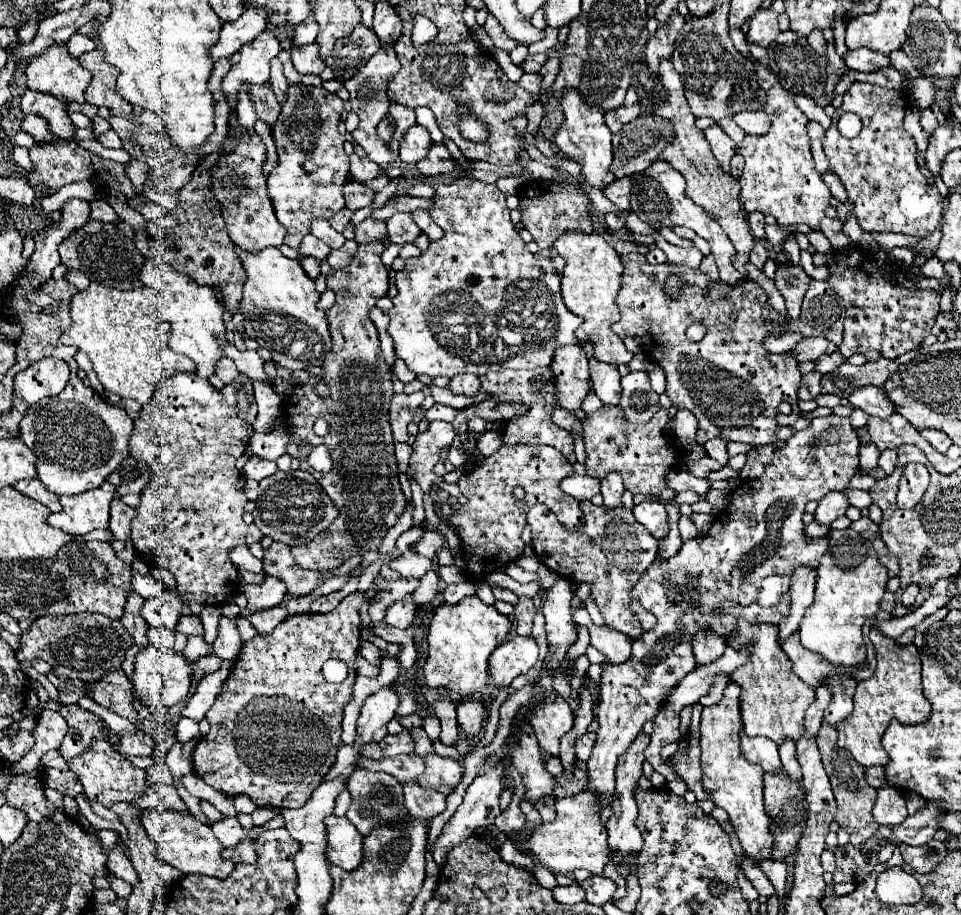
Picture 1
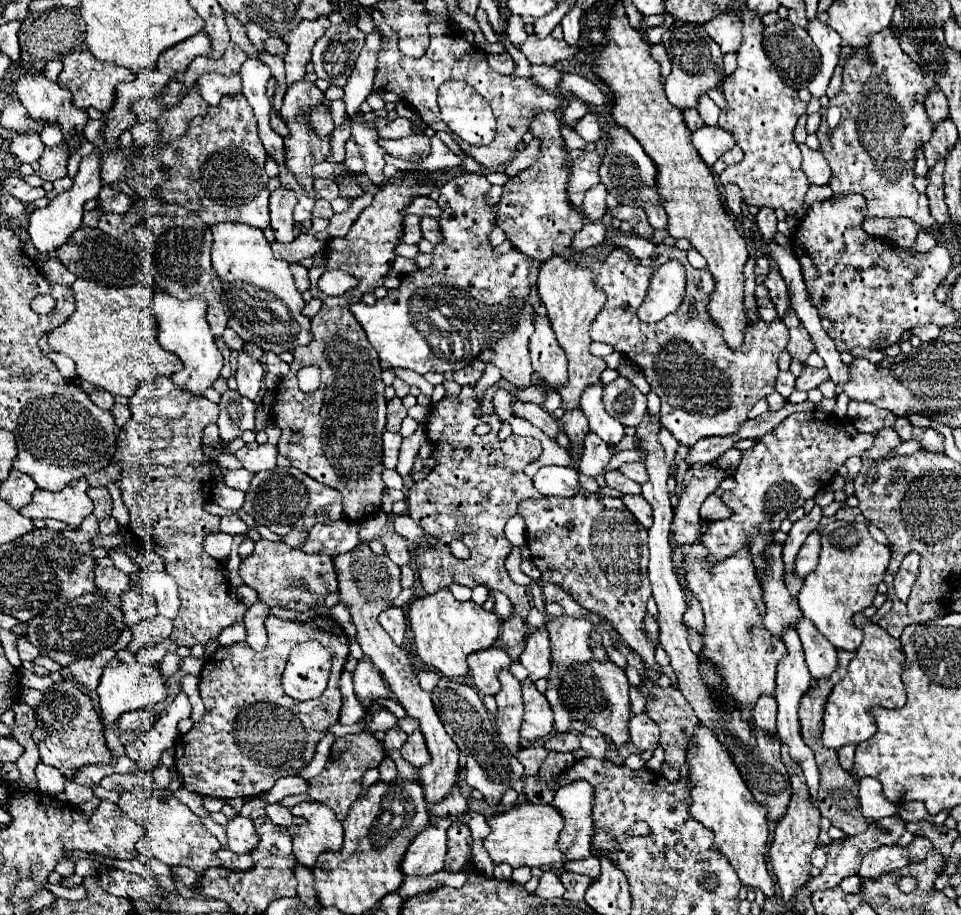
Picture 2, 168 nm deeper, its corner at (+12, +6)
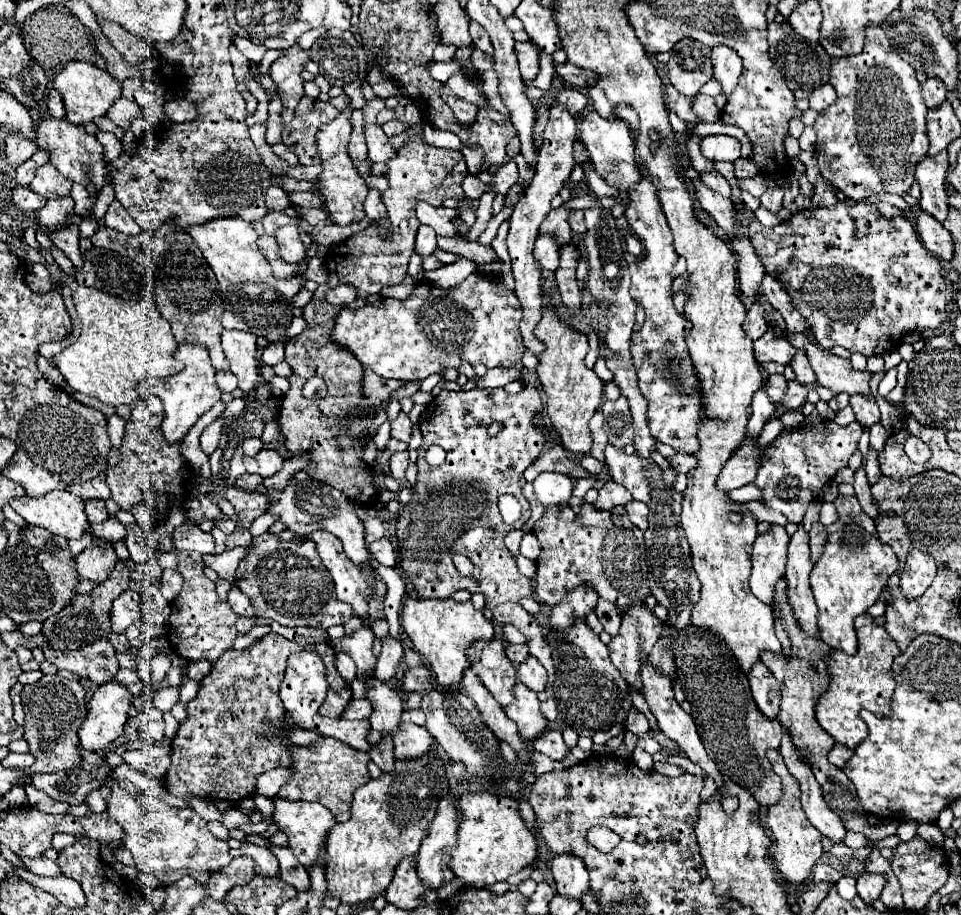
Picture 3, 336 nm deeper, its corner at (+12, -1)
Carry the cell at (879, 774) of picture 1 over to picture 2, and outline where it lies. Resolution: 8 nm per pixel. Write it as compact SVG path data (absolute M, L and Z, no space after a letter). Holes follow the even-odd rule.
M848 744L848 746L842 746L838 750L838 760L840 760L840 766L844 770L852 770L852 764L854 764L854 750L856 750L856 744Z

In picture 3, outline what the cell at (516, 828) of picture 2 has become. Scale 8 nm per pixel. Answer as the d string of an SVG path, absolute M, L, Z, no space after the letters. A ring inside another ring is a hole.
M478 791L464 793L458 805L462 813L458 845L450 851L448 867L468 887L488 887L498 881L506 881L510 875L516 875L522 869L534 865L540 853L540 839L532 829L528 829L518 811L516 799Z

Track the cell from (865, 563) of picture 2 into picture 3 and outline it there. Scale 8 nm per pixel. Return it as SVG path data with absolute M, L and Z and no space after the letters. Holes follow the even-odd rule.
M858 525L854 533L846 533L844 529L828 537L824 553L810 573L810 585L818 605L818 625L824 643L848 655L858 651L854 617L866 613L876 603L880 591L886 587L886 581L896 571L896 567L898 559L892 547L884 545L876 535L864 531Z

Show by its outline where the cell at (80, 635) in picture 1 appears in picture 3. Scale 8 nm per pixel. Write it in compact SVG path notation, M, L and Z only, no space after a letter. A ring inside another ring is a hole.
M118 561L118 565L114 567L112 575L96 585L90 593L86 595L76 595L72 599L72 603L68 607L64 607L58 615L52 615L44 621L42 625L42 635L46 637L46 645L48 647L54 647L54 649L60 649L60 651L72 651L72 649L80 649L80 647L86 647L94 641L100 641L100 639L108 639L110 633L112 633L112 627L110 627L110 607L112 607L112 601L124 593L128 589L128 583L130 583L130 577L128 577L128 567L124 561Z

